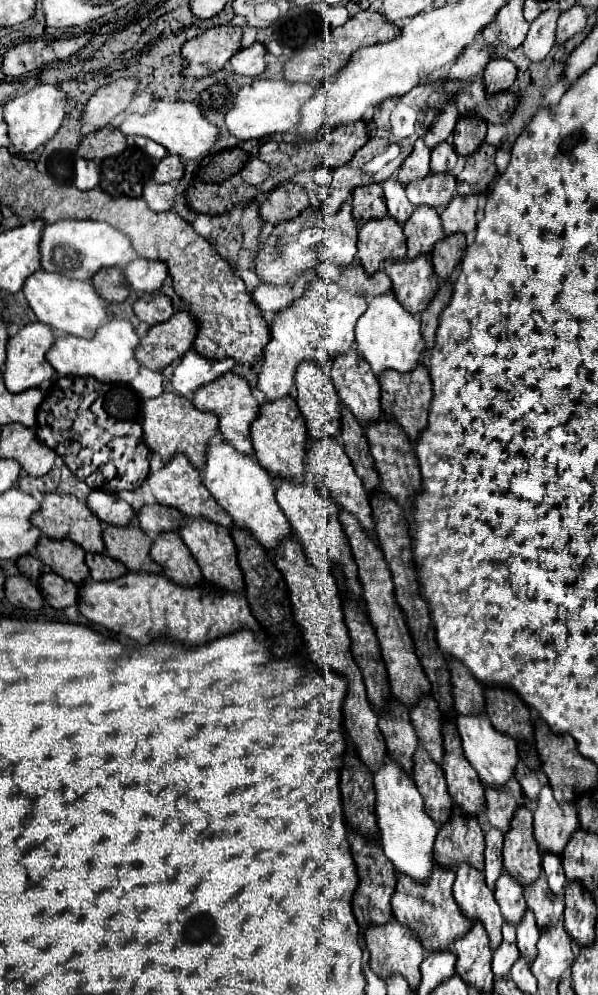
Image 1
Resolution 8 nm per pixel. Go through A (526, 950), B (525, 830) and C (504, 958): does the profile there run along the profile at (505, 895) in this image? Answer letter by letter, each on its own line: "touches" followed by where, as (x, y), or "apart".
A: touches (522, 918)
B: touches (513, 879)
C: touches (510, 924)

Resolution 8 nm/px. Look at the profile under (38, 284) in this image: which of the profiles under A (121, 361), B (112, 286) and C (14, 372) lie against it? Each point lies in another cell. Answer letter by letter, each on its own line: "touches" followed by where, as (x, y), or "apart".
A: touches (80, 336)
B: touches (99, 293)
C: touches (48, 325)

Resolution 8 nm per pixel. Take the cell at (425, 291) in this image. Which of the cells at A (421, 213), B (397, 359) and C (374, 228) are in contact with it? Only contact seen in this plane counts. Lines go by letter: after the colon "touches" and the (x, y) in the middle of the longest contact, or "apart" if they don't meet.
A: touches (417, 256)
B: touches (401, 305)
C: touches (392, 258)

